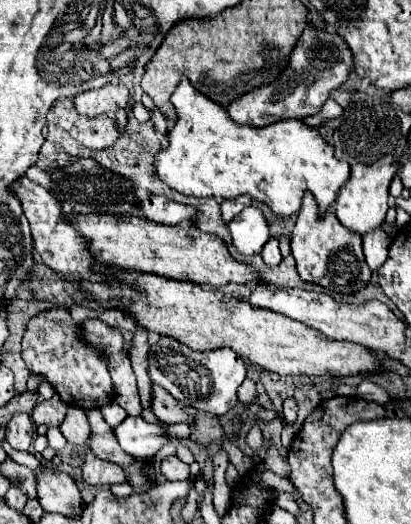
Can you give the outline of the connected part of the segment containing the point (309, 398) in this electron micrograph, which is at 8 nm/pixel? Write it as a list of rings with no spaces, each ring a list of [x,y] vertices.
[[[307,384],[307,386],[297,388],[295,394],[293,394],[293,398],[295,398],[297,406],[299,406],[299,418],[295,420],[293,428],[295,428],[295,432],[299,432],[301,426],[303,426],[303,422],[305,422],[305,418],[307,418],[307,416],[317,408],[317,404],[319,404],[319,392],[317,392],[315,386]]]

